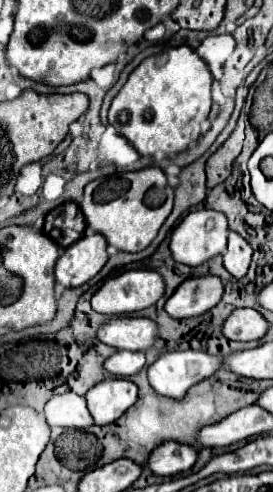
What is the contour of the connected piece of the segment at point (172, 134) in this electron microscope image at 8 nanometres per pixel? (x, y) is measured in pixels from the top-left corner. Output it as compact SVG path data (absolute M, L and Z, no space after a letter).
M188 46L168 48L146 58L114 96L108 110L108 122L136 148L140 156L152 156L162 150L174 156L196 142L200 124L208 118L212 98L212 74L204 60Z

